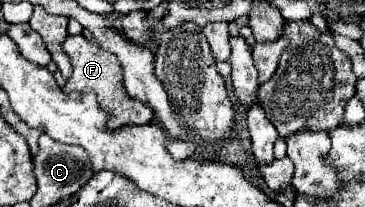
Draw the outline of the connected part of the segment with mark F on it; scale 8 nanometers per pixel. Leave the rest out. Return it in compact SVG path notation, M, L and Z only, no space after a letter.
M68 36L62 44L64 52L68 54L70 62L72 62L72 76L64 86L64 92L94 92L98 96L98 106L102 110L106 110L106 114L110 114L106 128L108 130L116 130L122 128L124 124L146 124L152 122L154 114L152 110L142 104L140 100L134 100L126 94L124 84L122 84L122 68L118 64L118 58L114 54L108 54L100 48L96 48L92 42L88 42L84 36Z

